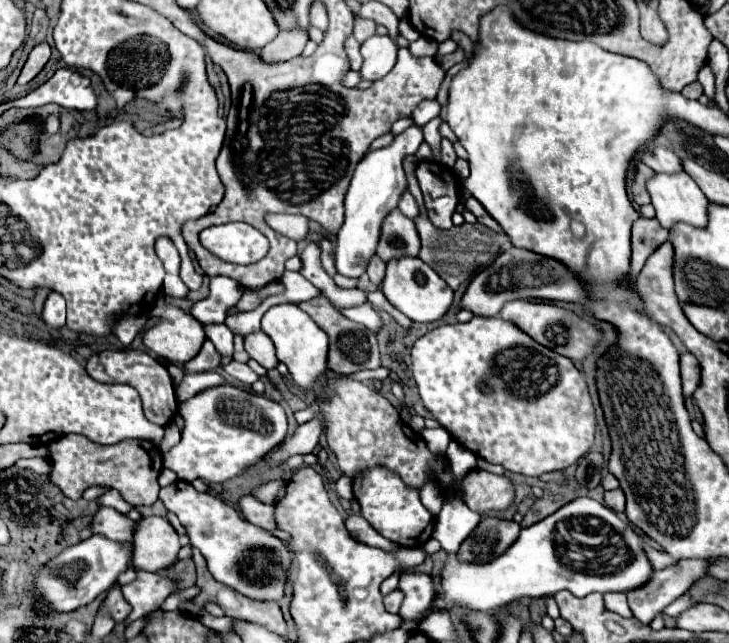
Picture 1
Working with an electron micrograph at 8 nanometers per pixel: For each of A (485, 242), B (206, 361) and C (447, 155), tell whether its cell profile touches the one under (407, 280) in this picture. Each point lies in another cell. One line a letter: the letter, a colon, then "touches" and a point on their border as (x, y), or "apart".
A: touches (436, 272)
B: apart
C: apart

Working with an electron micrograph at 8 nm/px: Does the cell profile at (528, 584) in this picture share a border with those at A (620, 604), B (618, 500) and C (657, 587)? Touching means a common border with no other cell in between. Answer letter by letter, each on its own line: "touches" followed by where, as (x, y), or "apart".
A: touches (614, 591)
B: touches (609, 507)
C: touches (641, 584)

